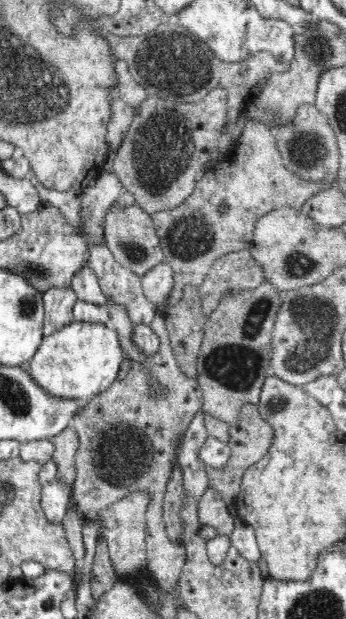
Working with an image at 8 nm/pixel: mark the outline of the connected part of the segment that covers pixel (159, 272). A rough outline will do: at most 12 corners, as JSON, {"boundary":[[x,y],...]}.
{"boundary":[[167,261],[141,275],[147,301],[165,308],[173,288]]}

